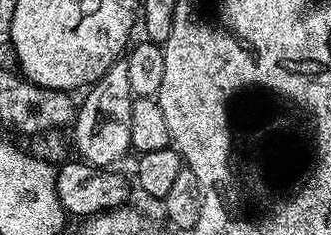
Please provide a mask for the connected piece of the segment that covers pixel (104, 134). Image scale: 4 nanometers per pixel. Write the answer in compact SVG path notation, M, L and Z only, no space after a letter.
M120 60L114 66L110 66L105 72L105 76L101 76L96 82L92 82L87 94L77 106L77 113L73 123L73 131L75 130L75 142L73 138L73 146L79 149L78 157L82 159L86 165L96 168L111 168L126 156L127 150L132 149L131 145L131 113L133 112L133 95L129 84L129 68L126 61Z

